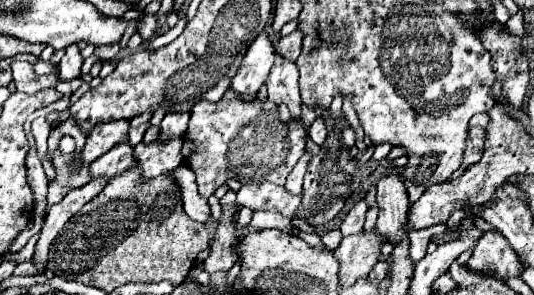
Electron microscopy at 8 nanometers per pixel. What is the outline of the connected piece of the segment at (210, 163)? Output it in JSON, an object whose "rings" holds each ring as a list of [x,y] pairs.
{"rings":[[[232,89],[216,103],[210,101],[200,101],[192,107],[190,111],[190,123],[188,131],[184,135],[184,163],[190,165],[190,169],[196,173],[198,189],[204,199],[214,195],[214,191],[224,185],[228,179],[236,179],[238,183],[276,183],[284,185],[288,173],[294,169],[296,161],[304,155],[304,139],[306,139],[306,129],[302,127],[302,121],[294,121],[286,107],[276,107],[270,101],[250,101],[244,103],[238,93]]]}

